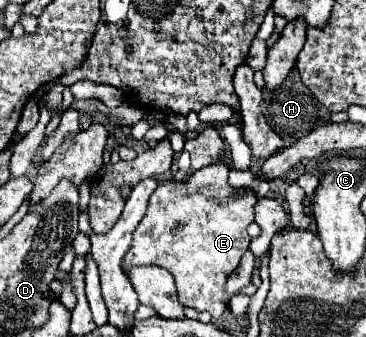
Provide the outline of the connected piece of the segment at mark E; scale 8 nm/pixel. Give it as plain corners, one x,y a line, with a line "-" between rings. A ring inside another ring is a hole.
222,155
218,161
198,169
188,181
176,181
176,179
162,181
156,187
156,191
150,195
148,211
140,221
140,225
136,227
132,245
124,255
126,269
134,265
164,267
174,277
178,289
178,301
196,311
208,311
214,321
228,307
228,293
224,285
226,279
232,275
232,271
238,267
242,255
248,251
250,235
246,233
246,229
254,221
254,205
258,201
258,197
254,197
254,191
250,189
230,187
228,171
230,171
230,163
226,161
226,155

